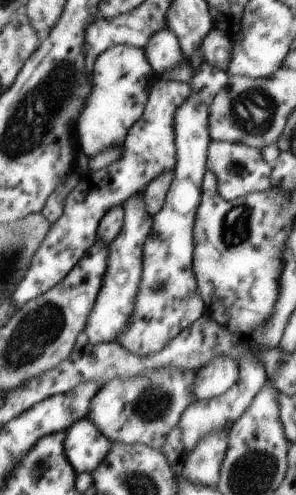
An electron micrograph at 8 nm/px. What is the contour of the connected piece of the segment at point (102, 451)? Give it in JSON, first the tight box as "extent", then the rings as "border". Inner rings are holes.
{"extent":[65,417,112,474],"border":[[[87,417],[66,431],[65,452],[76,474],[92,474],[111,451],[112,442]]]}

